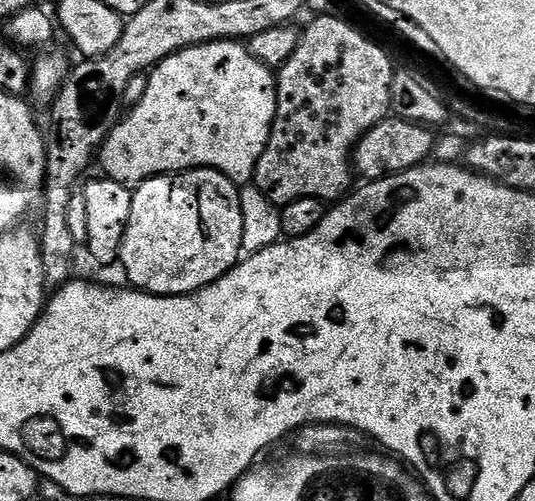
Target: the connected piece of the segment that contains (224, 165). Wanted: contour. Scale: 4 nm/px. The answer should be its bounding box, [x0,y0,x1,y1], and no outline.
[99,39,277,189]

